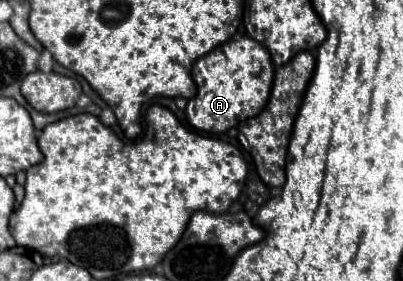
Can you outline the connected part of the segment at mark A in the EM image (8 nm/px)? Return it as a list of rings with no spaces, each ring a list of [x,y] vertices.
[[[253,38],[229,40],[217,46],[213,52],[205,54],[193,64],[191,74],[197,84],[197,96],[189,100],[185,110],[189,124],[201,132],[219,134],[247,118],[257,116],[269,100],[273,72],[275,68],[269,52],[265,52],[265,46],[257,44]]]

